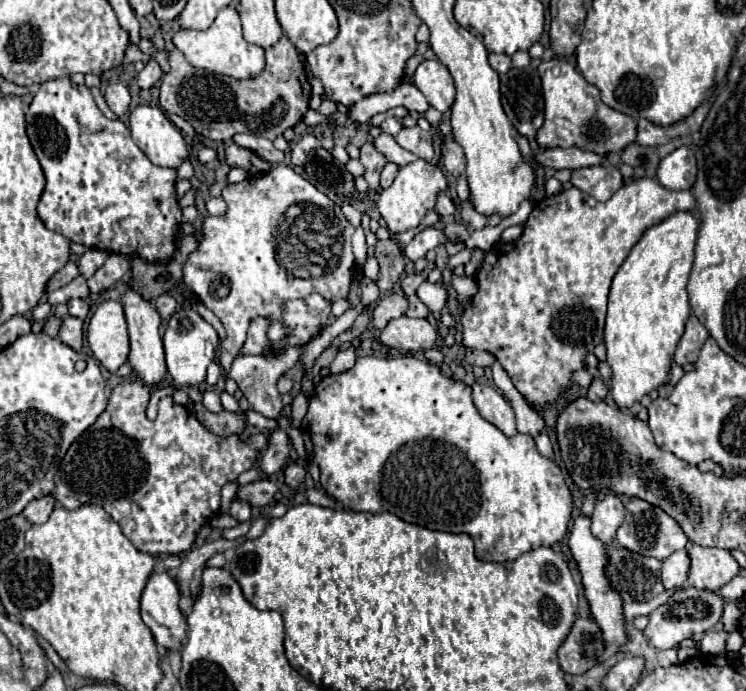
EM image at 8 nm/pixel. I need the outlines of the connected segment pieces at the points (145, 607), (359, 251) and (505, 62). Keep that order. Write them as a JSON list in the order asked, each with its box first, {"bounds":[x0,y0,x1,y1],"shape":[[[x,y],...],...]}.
[{"bounds":[141,572,187,650],"shape":[[[153,572],[141,596],[143,622],[151,628],[155,642],[169,650],[179,650],[187,632],[179,598],[179,586],[169,572]]]},{"bounds":[353,226,367,268],"shape":[[[363,226],[355,228],[355,234],[353,234],[353,254],[355,254],[357,266],[361,268],[365,264],[365,258],[367,258],[367,244],[365,244],[365,230],[363,230]]]},{"bounds":[489,54,511,74],"shape":[[[489,54],[489,64],[499,74],[505,74],[511,68],[511,58],[507,54]]]}]

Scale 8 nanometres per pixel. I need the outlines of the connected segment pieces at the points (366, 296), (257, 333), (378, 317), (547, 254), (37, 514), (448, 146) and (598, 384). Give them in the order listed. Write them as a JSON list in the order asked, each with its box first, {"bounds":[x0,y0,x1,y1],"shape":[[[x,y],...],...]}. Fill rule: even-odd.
[{"bounds":[361,276,381,304],"shape":[[[361,276],[361,304],[375,304],[381,298],[377,284],[365,276]]]},{"bounds":[241,320,269,356],"shape":[[[253,320],[249,326],[249,334],[247,334],[247,342],[241,348],[241,356],[243,354],[267,354],[269,350],[269,340],[267,340],[267,320]]]},{"bounds":[371,294,409,330],"shape":[[[391,294],[391,296],[381,298],[373,310],[373,318],[371,318],[373,328],[383,330],[389,320],[403,316],[407,312],[407,308],[409,308],[409,302],[405,300],[403,294]]]},{"bounds":[461,178,695,406],"shape":[[[639,178],[639,180],[633,180],[625,186],[621,186],[607,202],[599,202],[595,198],[591,198],[589,194],[581,192],[579,188],[569,188],[569,190],[561,190],[559,194],[555,196],[547,196],[543,200],[539,200],[525,224],[525,230],[521,234],[519,240],[511,242],[511,244],[495,244],[489,252],[485,252],[485,260],[483,260],[483,266],[481,270],[477,272],[477,284],[479,284],[479,290],[477,294],[473,296],[473,308],[465,310],[463,316],[461,316],[461,324],[463,324],[463,346],[465,348],[479,348],[479,350],[487,350],[491,352],[499,362],[501,366],[505,368],[505,372],[509,374],[513,386],[535,406],[549,406],[551,402],[555,402],[559,398],[559,394],[571,384],[571,374],[579,368],[585,366],[585,356],[587,352],[591,352],[595,348],[595,344],[603,342],[603,326],[605,326],[605,310],[607,310],[607,294],[609,294],[609,286],[611,286],[611,280],[615,276],[615,272],[619,270],[619,266],[623,264],[623,260],[627,258],[627,254],[631,252],[633,244],[639,242],[641,234],[663,222],[667,216],[675,214],[675,212],[691,212],[695,208],[695,196],[687,190],[669,190],[665,186],[661,186],[655,178]]]},{"bounds":[23,494,55,524],"shape":[[[49,494],[49,496],[43,496],[43,498],[37,498],[37,500],[31,500],[25,510],[23,510],[23,516],[31,522],[31,524],[41,524],[49,518],[49,514],[53,512],[53,504],[55,504],[55,498]]]},{"bounds":[441,138,465,176],"shape":[[[453,138],[441,142],[441,162],[453,176],[461,176],[465,172],[465,156]]]},{"bounds":[587,378,607,402],"shape":[[[593,378],[589,390],[587,390],[587,398],[597,402],[597,400],[603,400],[607,396],[607,384],[601,380],[601,378]]]}]

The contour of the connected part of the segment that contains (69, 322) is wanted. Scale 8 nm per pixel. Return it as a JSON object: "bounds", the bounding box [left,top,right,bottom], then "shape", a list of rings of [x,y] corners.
{"bounds":[59,316,83,352],"shape":[[[67,316],[61,324],[59,330],[59,340],[67,346],[71,346],[75,352],[81,352],[81,344],[83,344],[83,320]]]}

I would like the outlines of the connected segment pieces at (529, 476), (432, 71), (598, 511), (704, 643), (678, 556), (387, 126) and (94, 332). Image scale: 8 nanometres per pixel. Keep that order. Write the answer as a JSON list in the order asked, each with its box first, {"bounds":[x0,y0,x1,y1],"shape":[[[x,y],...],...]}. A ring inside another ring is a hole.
[{"bounds":[303,356,573,562],"shape":[[[363,356],[357,358],[355,366],[347,372],[341,374],[329,374],[325,376],[317,386],[313,396],[309,398],[309,410],[307,416],[303,418],[303,424],[309,430],[311,442],[313,442],[313,452],[311,452],[311,460],[319,466],[321,470],[321,486],[323,490],[333,496],[339,504],[343,504],[349,510],[355,512],[393,512],[395,516],[399,516],[405,522],[417,524],[417,526],[425,526],[431,530],[443,530],[443,532],[467,532],[473,542],[475,542],[475,550],[477,550],[477,558],[481,560],[489,560],[489,562],[505,562],[505,560],[517,560],[521,554],[539,548],[539,546],[553,546],[559,540],[563,540],[563,536],[567,534],[567,524],[571,518],[571,510],[573,510],[573,498],[571,492],[563,480],[561,468],[539,454],[535,442],[531,436],[525,434],[515,434],[515,436],[505,436],[499,428],[495,428],[491,422],[487,422],[485,418],[479,416],[477,408],[473,406],[473,398],[471,398],[471,386],[467,386],[465,382],[455,382],[453,378],[447,378],[441,374],[439,366],[427,362],[427,360],[417,360],[415,356],[401,356],[401,358],[375,358],[375,356]],[[479,482],[479,502],[475,506],[469,504],[469,496],[471,496],[471,484]]]},{"bounds":[413,60,455,112],"shape":[[[423,60],[415,70],[413,84],[423,92],[427,102],[445,112],[455,100],[455,84],[449,70],[439,60]]]},{"bounds":[591,492,625,544],"shape":[[[613,492],[607,494],[601,502],[597,502],[597,506],[593,510],[593,516],[591,516],[593,536],[603,540],[605,544],[611,544],[615,540],[615,532],[621,526],[623,518],[625,518],[623,500]]]},{"bounds":[701,630,727,654],"shape":[[[709,630],[703,638],[701,638],[701,652],[703,654],[725,654],[725,642],[727,642],[727,632],[721,630],[721,632],[715,632],[715,630]]]},{"bounds":[661,550,689,588],"shape":[[[677,550],[673,552],[661,568],[661,578],[663,578],[663,586],[665,588],[681,588],[687,582],[687,574],[689,574],[689,554],[687,550]]]},{"bounds":[379,118,403,136],"shape":[[[387,118],[379,128],[381,128],[381,132],[385,132],[385,134],[397,136],[397,132],[403,128],[403,124],[401,124],[401,118]]]},{"bounds":[87,300,129,374],"shape":[[[105,300],[99,304],[87,328],[87,340],[93,356],[111,374],[127,362],[129,336],[121,302]]]}]

